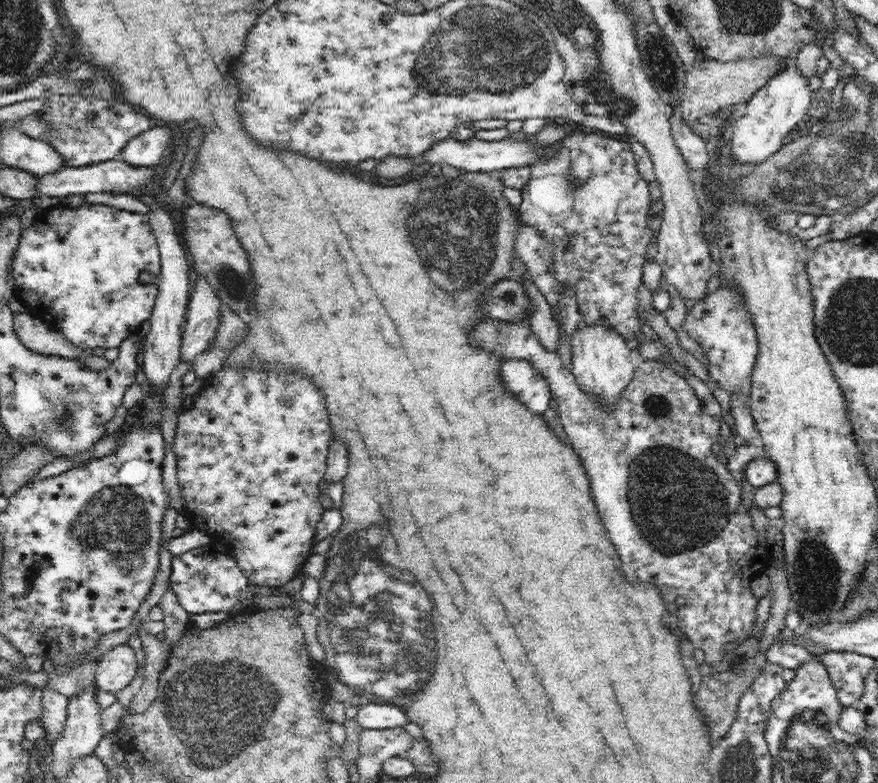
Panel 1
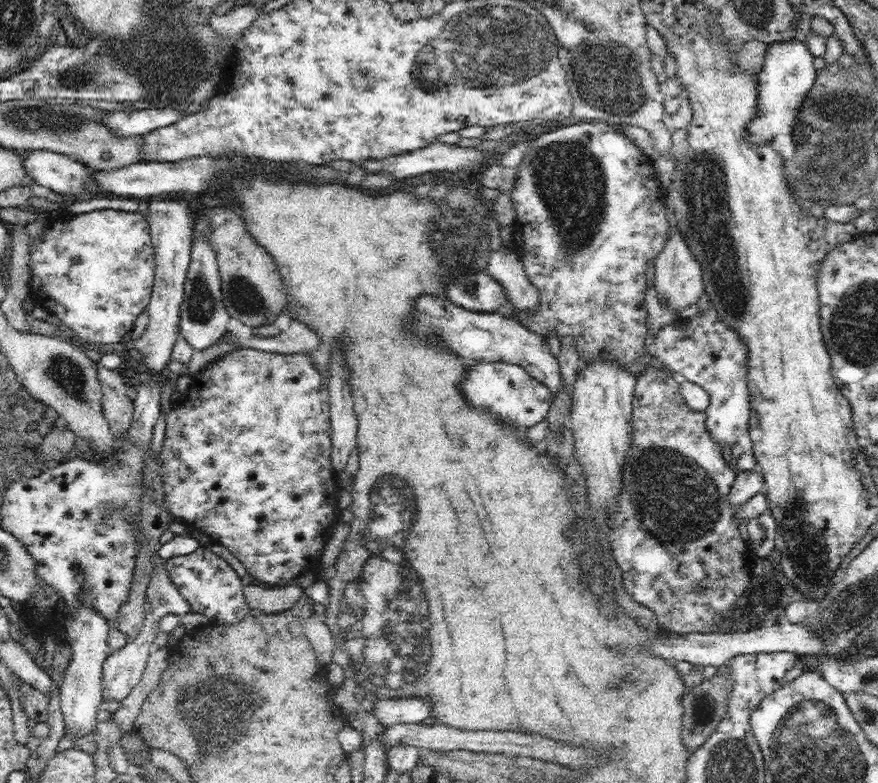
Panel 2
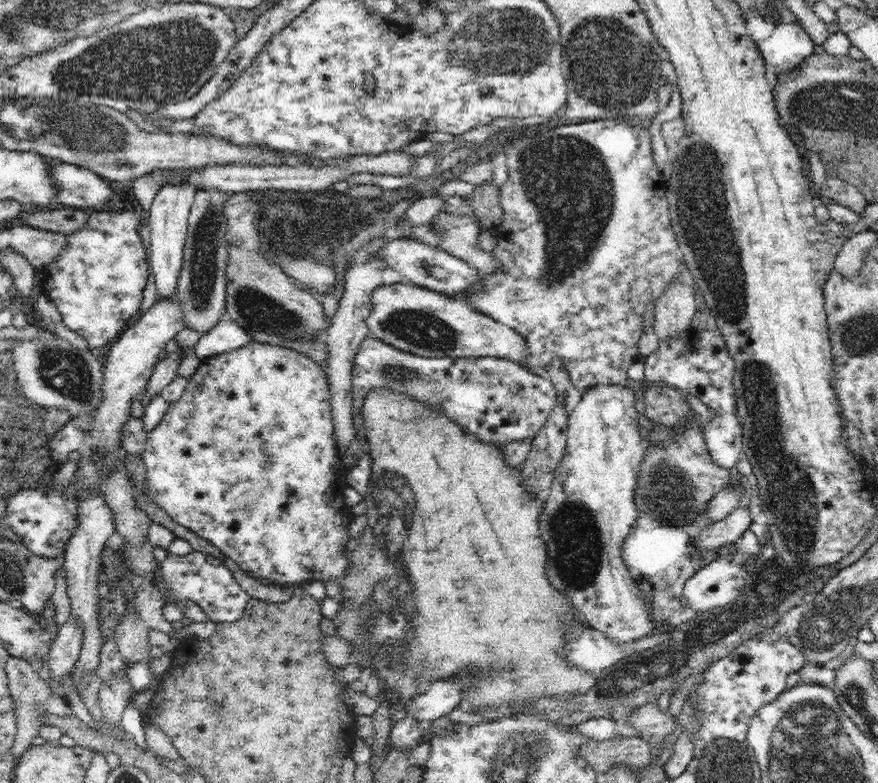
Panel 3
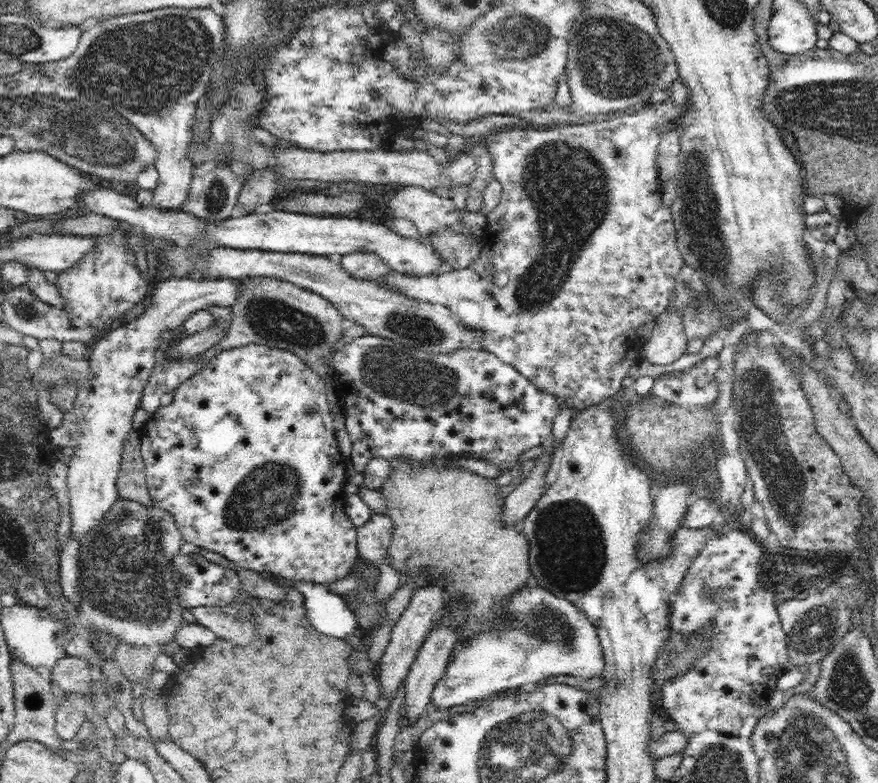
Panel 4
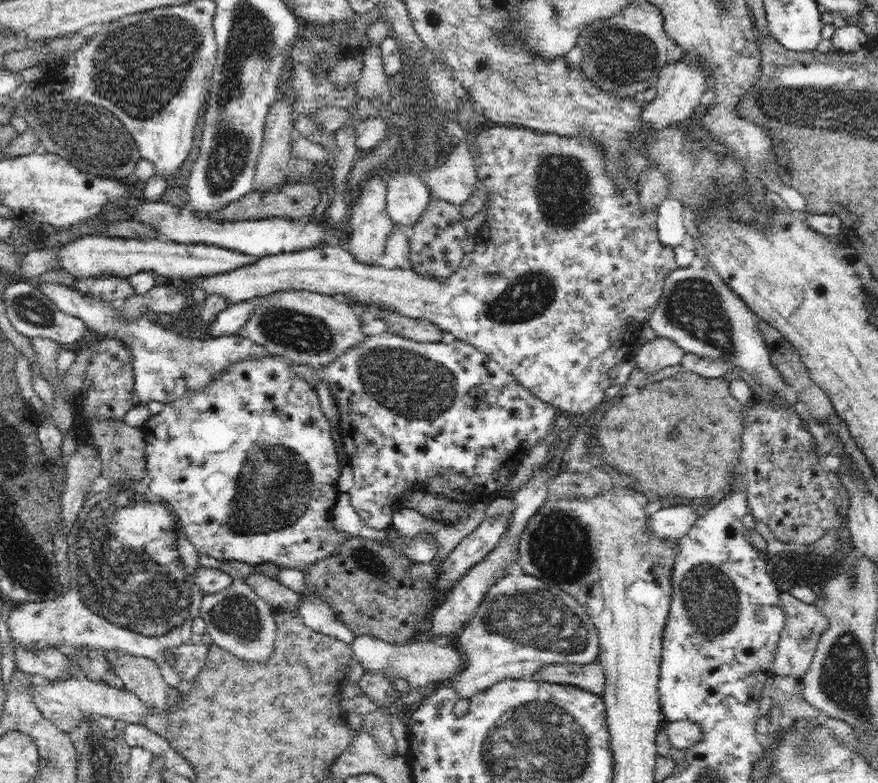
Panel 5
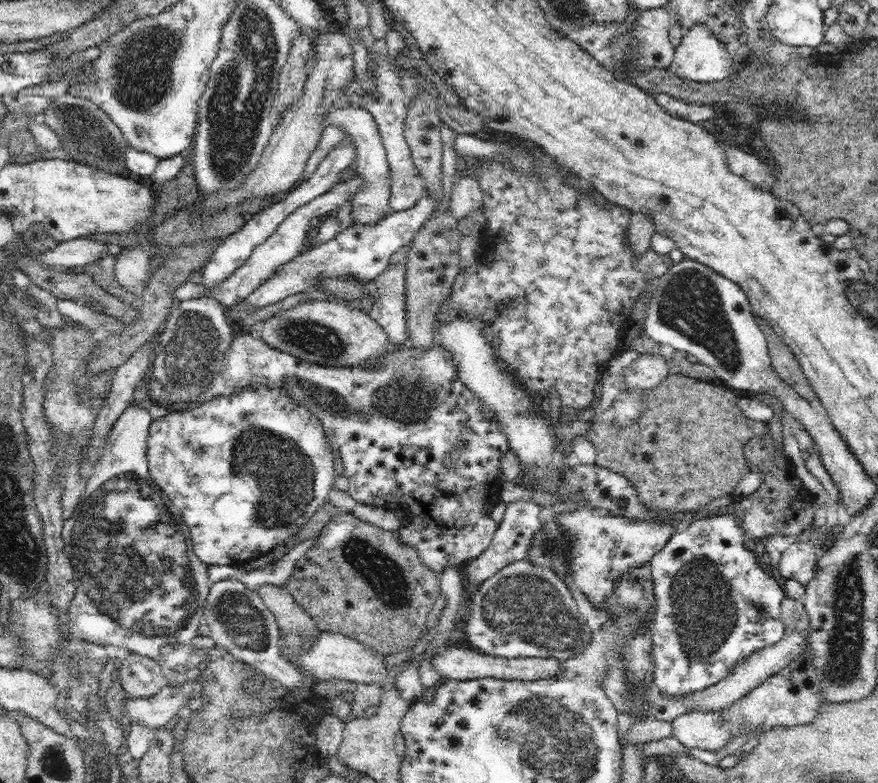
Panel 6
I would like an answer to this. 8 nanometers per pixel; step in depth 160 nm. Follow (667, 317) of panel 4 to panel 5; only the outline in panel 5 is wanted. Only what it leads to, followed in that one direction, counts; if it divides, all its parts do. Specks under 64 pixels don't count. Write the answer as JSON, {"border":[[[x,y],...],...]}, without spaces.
{"border":[[[656,337],[634,353],[638,368],[645,374],[652,375],[666,367],[681,364],[685,351],[676,342],[663,337]]]}

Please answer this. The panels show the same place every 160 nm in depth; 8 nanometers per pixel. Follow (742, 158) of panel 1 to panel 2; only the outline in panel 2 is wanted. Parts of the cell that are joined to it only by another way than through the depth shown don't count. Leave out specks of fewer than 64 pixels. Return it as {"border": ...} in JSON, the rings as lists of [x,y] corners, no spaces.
{"border":[[[780,43],[769,46],[764,70],[757,76],[756,114],[744,128],[744,141],[752,148],[772,145],[780,134],[792,134],[802,105],[816,82],[817,72],[812,65],[812,53],[805,43]]]}

